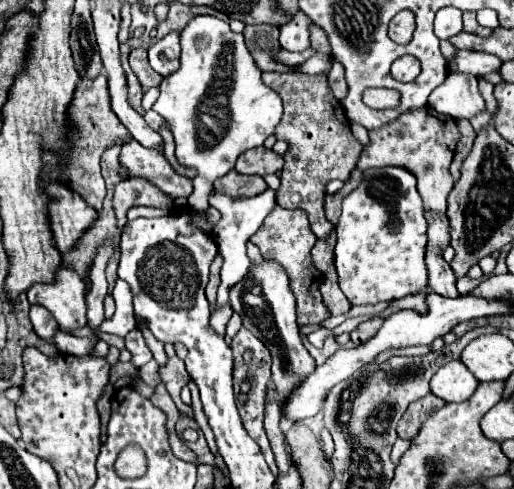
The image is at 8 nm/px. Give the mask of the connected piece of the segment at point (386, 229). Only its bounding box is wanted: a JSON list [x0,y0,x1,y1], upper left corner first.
[335,168,427,304]

